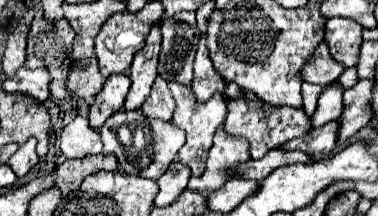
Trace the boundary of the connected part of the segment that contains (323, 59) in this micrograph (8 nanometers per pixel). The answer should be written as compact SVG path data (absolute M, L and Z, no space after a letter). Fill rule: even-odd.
M318 45L314 55L308 59L308 65L304 65L302 73L308 83L318 83L318 85L328 85L336 81L342 75L344 67L338 61L332 61L328 53L328 45Z

